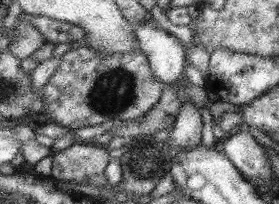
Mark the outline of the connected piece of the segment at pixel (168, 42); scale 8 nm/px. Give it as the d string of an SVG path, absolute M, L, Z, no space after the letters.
M149 21L133 27L136 48L149 62L153 76L163 85L177 86L183 80L183 61L185 58L181 41L163 29L153 27Z

